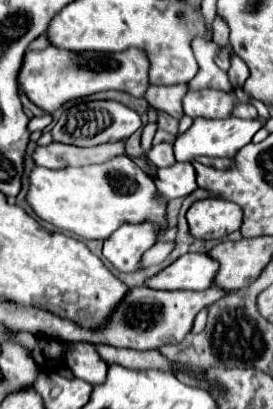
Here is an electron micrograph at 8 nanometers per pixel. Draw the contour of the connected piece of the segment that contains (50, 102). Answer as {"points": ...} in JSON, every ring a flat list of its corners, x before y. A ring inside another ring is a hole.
{"points":[[49,45,41,51,27,51,17,83,23,89,25,97,35,103,39,109,51,113,59,109,65,101,87,97,99,91,109,91,115,87,117,91,127,91,133,97,143,97,145,89,149,87,147,81,147,65,145,53,139,49,127,49,121,53,97,53,97,51,69,51],[101,85,105,89,101,89]]}

